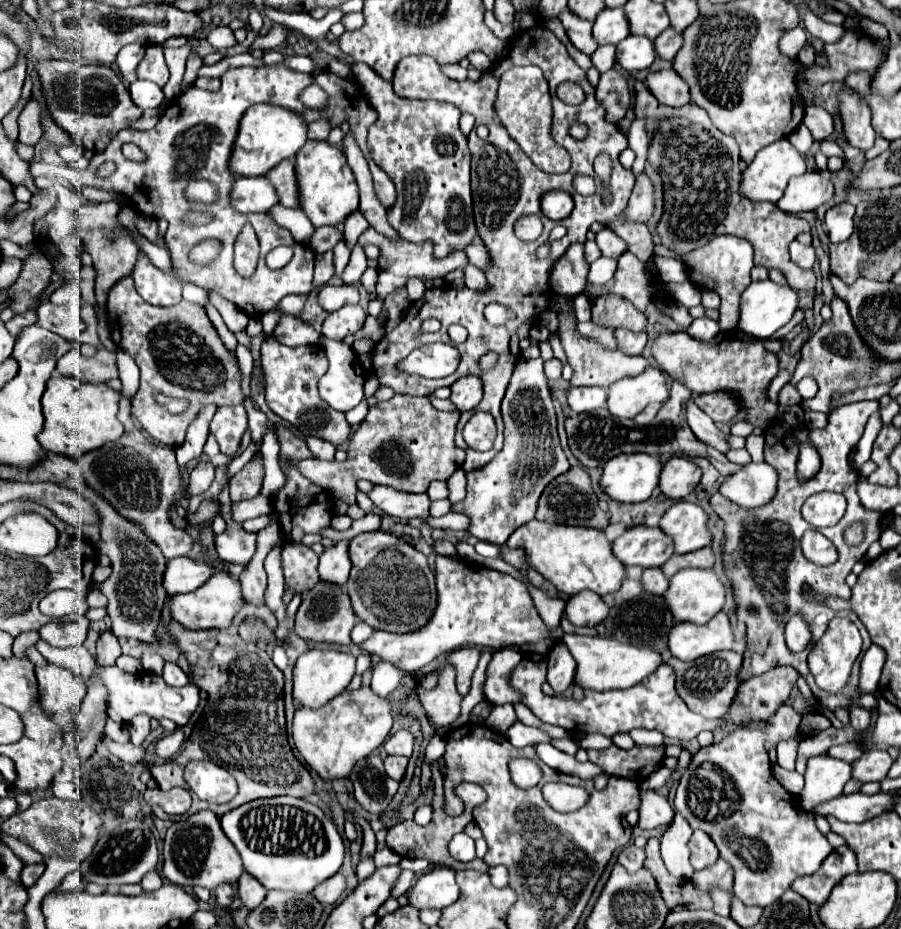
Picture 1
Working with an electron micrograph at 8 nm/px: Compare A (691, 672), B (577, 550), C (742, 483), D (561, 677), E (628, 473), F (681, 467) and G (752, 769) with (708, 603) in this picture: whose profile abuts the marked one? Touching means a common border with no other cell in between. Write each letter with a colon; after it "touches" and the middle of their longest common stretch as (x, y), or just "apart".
A: apart
B: apart
C: apart
D: apart
E: apart
F: apart
G: apart

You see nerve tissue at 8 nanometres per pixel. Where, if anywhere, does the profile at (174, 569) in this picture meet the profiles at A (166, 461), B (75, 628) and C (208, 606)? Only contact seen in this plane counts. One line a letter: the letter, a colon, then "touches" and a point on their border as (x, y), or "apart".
A: touches (177, 556)
B: apart
C: touches (197, 588)

